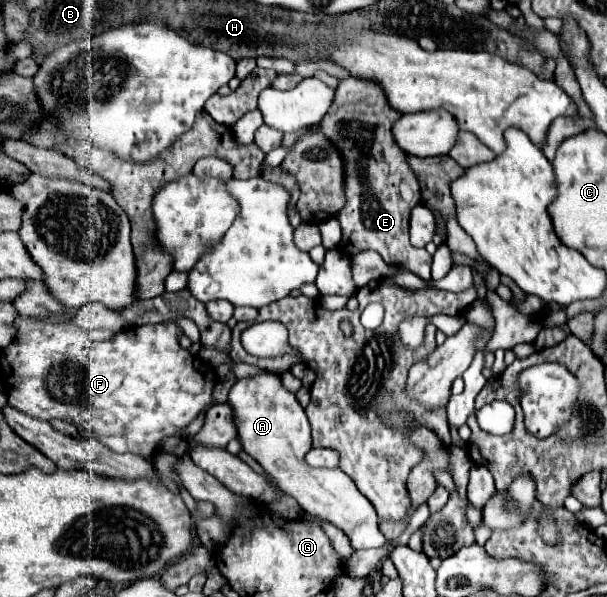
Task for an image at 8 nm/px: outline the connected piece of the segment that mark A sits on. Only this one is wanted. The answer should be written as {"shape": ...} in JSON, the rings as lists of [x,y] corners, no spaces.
{"shape":[[[268,373],[238,379],[230,391],[228,403],[236,415],[242,449],[264,467],[266,475],[276,481],[278,489],[292,495],[306,513],[324,517],[342,529],[354,549],[384,547],[390,543],[378,529],[376,509],[342,469],[322,469],[306,463],[304,457],[312,449],[310,425],[296,395],[284,389],[278,375]]]}

